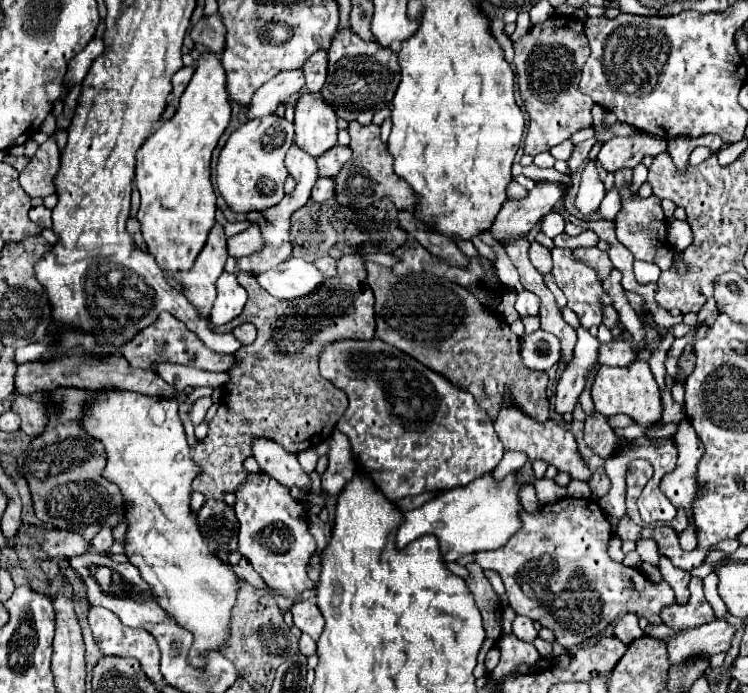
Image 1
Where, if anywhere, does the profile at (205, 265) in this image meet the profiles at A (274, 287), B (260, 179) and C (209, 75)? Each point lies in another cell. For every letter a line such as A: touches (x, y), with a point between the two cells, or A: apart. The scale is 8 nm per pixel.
A: apart
B: apart
C: touches (197, 253)

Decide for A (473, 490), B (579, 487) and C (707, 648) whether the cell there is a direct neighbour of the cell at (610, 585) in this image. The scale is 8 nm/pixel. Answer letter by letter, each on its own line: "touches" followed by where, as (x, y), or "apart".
A: touches (509, 537)
B: touches (579, 497)
C: touches (656, 624)

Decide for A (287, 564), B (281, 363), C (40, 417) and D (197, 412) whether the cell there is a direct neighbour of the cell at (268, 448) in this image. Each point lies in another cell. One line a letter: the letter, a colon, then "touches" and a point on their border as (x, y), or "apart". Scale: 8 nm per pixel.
A: touches (276, 479)
B: touches (272, 441)
C: apart
D: apart

